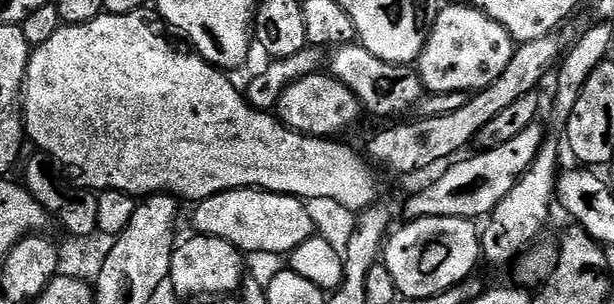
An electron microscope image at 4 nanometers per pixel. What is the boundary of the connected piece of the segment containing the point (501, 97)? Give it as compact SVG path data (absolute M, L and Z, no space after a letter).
M552 33L545 37L537 37L537 41L518 44L509 65L505 65L505 73L501 73L501 77L497 77L493 85L474 92L461 109L445 113L443 116L419 117L415 119L416 123L399 121L394 125L384 126L387 127L384 131L377 132L368 141L366 158L376 168L384 167L395 175L411 175L414 171L423 171L426 167L441 162L442 159L450 160L463 153L458 151L465 150L467 146L470 148L477 133L481 133L481 129L485 129L485 125L489 125L489 121L493 121L497 113L502 113L508 105L513 105L513 101L532 94L536 90L535 86L547 74L548 78L556 70L557 64L565 54L565 43L563 47L561 36L562 34Z

